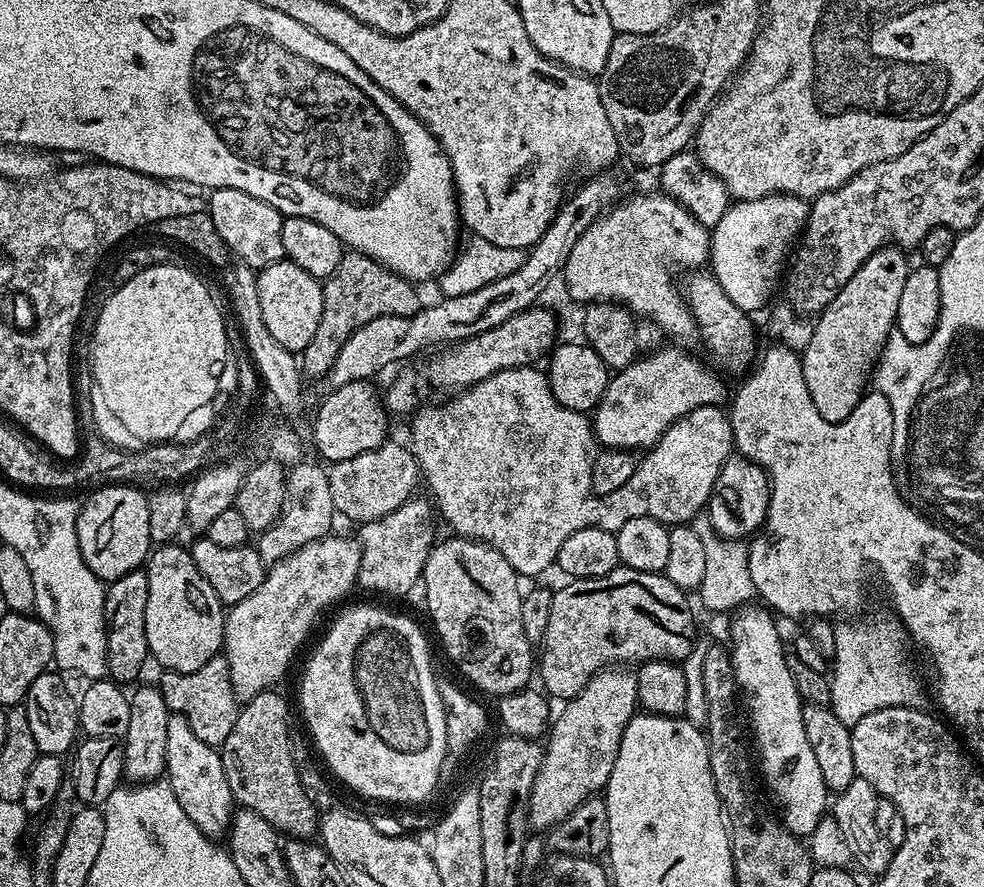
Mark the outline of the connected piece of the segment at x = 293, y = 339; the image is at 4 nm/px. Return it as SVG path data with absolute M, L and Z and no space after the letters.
M285 258L268 268L259 269L256 285L262 318L266 321L270 334L274 334L274 339L282 342L286 350L294 354L303 353L310 338L314 338L314 330L318 330L318 322L322 322L323 283L306 274L302 266Z

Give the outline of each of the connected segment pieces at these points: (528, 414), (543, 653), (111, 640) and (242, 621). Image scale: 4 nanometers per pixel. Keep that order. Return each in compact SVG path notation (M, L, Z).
M536 366L506 368L501 372L495 372L493 376L472 385L470 388L465 388L459 394L445 400L448 401L445 404L438 405L437 408L421 407L411 417L411 420L413 420L410 447L412 453L416 456L416 461L420 463L420 474L423 483L426 485L426 488L428 484L429 490L432 491L430 493L431 499L434 501L443 523L445 520L453 528L451 531L455 535L463 536L465 540L480 540L483 544L488 544L494 550L498 550L498 554L502 554L502 558L506 558L506 562L510 562L512 569L521 577L536 576L539 572L546 571L548 567L551 569L556 563L556 555L562 546L562 542L566 542L566 538L570 538L570 534L574 534L574 530L601 528L607 532L615 533L630 518L642 518L643 516L649 516L669 526L688 524L694 517L701 515L705 511L710 494L714 490L714 482L718 478L722 466L734 452L732 422L729 413L720 406L695 408L695 410L682 419L677 420L675 424L670 425L665 430L663 436L651 449L652 460L641 459L634 470L634 478L630 478L630 482L626 482L626 486L622 486L622 490L618 490L607 498L593 498L592 461L598 448L598 441L592 421L585 413L575 412L558 403L548 385L548 377L541 369L539 372Z
M623 566L610 570L610 574L606 574L602 578L586 578L585 580L567 581L565 588L556 588L552 593L552 605L550 606L550 626L546 626L546 634L538 648L538 680L542 685L543 691L549 697L557 696L560 702L573 700L582 690L582 686L586 686L586 682L590 682L590 678L594 678L594 674L598 674L603 668L611 668L613 666L624 666L628 660L636 660L635 662L643 662L649 660L669 660L675 662L684 661L690 654L694 643L692 636L696 632L696 628L692 625L692 612L688 609L688 600L685 589L674 586L674 582L670 582L667 576L659 572L643 572L642 570L634 570L633 568L625 568Z
M144 570L122 574L122 578L113 580L107 585L104 593L108 676L124 686L139 681L144 663L149 663L150 660L146 642L146 594L150 594L150 586L148 585L148 573Z
M329 534L321 540L302 546L290 558L271 565L267 569L262 586L250 594L250 598L242 598L242 602L231 605L224 617L224 647L223 655L228 658L232 688L241 701L257 696L259 692L267 692L273 687L275 680L284 676L284 671L292 664L296 651L304 644L312 623L320 616L323 608L331 606L335 600L340 600L358 584L360 575L360 541L348 536Z

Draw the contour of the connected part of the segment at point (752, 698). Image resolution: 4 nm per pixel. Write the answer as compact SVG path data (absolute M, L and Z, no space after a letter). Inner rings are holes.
M741 607L732 620L730 651L736 687L742 693L743 703L744 700L748 703L748 716L752 719L750 736L756 739L754 752L760 755L759 775L760 772L764 775L765 786L784 811L784 827L795 836L807 838L829 811L830 793L826 782L822 782L814 750L810 750L810 741L806 739L806 726L802 726L804 704L788 669L786 644L780 641L780 632L776 629L777 617L767 607L759 607Z

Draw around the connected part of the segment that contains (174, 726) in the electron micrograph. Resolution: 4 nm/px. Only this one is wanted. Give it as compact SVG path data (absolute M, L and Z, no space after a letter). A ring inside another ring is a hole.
M175 714L169 715L166 722L166 782L174 790L174 798L178 798L178 806L186 810L186 818L190 818L202 834L220 838L231 829L234 801L219 751L202 742L202 738L190 730L190 722Z

